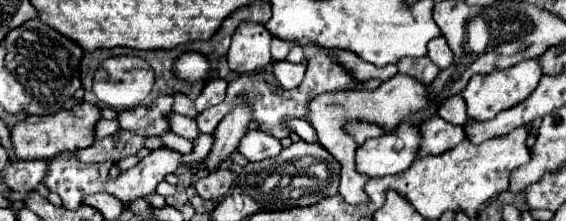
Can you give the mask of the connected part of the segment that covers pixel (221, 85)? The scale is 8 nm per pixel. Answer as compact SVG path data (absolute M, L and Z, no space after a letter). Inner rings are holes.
M222 78L210 80L210 82L204 86L202 94L196 98L196 108L198 108L198 112L208 110L208 108L224 102L224 96L226 96L226 80L222 80Z

